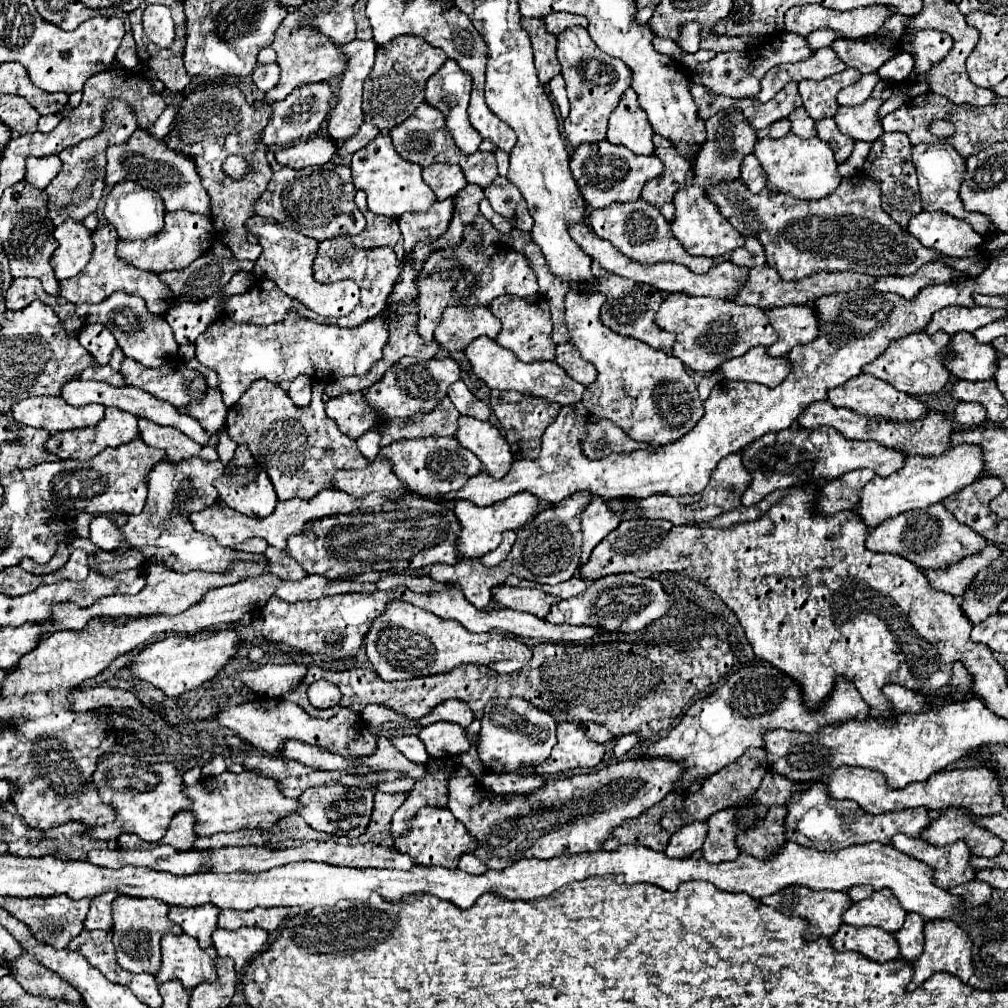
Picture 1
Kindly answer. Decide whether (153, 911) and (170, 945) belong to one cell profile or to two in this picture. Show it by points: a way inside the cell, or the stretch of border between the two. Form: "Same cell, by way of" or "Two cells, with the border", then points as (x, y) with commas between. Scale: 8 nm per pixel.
Two cells, with the border (155, 977), (158, 974), (158, 971), (161, 970), (161, 940), (163, 939), (163, 936), (165, 936), (165, 934), (170, 933), (180, 936), (183, 933)

